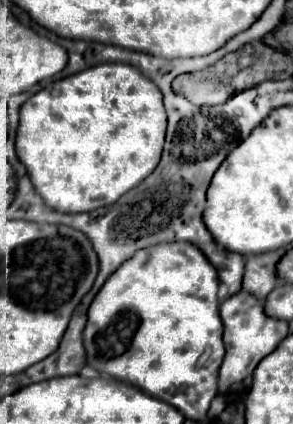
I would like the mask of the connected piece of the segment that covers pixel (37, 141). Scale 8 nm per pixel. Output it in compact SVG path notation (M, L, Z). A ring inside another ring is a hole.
M104 63L50 83L20 107L16 155L46 207L58 213L88 213L112 205L156 169L164 133L166 113L160 89L130 65Z

